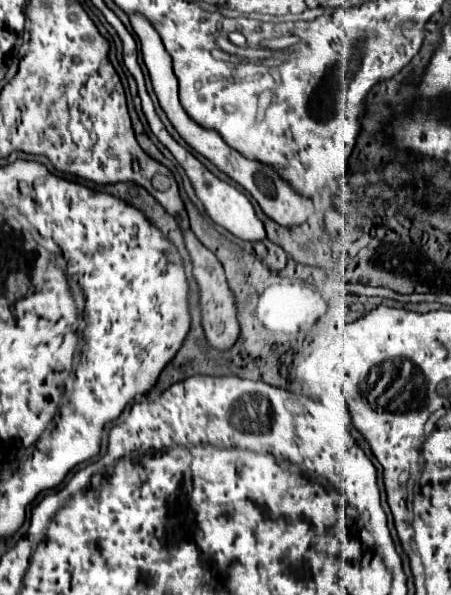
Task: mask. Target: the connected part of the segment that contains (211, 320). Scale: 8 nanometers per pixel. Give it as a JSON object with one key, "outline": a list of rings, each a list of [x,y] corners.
{"outline":[[[180,227],[182,235],[184,235],[184,245],[190,253],[192,259],[192,275],[198,283],[200,289],[200,315],[202,315],[202,329],[204,335],[208,339],[208,343],[216,349],[228,349],[236,339],[238,339],[238,321],[236,321],[236,307],[232,301],[232,293],[226,285],[226,277],[224,277],[224,269],[220,265],[220,261],[216,259],[216,255],[208,249],[204,249],[204,245],[200,245],[200,241],[196,241],[194,233],[186,227]]]}

